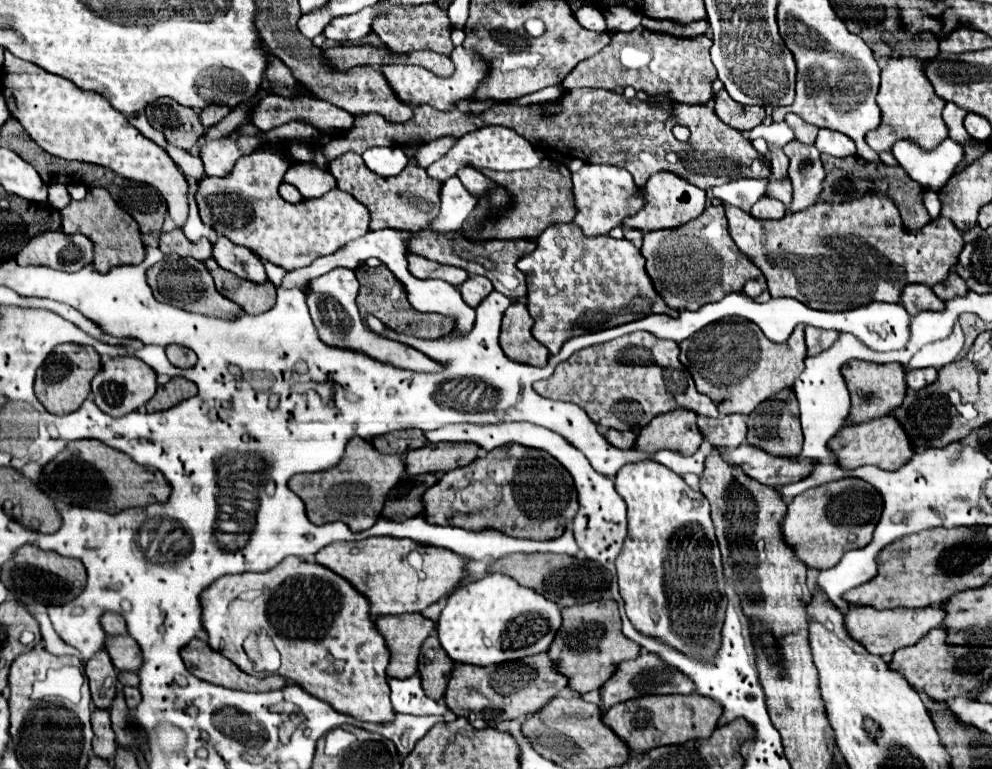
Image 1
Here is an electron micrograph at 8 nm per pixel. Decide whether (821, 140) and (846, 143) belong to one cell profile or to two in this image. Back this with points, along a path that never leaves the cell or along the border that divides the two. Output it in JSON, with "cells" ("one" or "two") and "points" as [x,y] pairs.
{"cells":"one","points":[[833,146]]}

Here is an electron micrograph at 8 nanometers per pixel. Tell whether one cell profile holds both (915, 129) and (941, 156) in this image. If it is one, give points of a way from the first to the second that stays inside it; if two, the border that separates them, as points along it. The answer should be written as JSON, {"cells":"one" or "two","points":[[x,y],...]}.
{"cells":"two","points":[[891,152],[894,145],[898,141],[903,140],[914,141],[921,150],[932,152],[941,145],[941,142],[949,138]]}

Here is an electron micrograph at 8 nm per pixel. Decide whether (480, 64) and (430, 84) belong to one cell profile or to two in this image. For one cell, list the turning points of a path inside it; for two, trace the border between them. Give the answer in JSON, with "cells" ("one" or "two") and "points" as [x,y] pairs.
{"cells":"one","points":[[449,81]]}

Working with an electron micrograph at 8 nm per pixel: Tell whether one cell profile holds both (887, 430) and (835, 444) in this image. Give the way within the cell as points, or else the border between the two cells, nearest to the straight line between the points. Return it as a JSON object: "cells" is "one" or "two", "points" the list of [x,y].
{"cells":"one","points":[[861,429]]}

